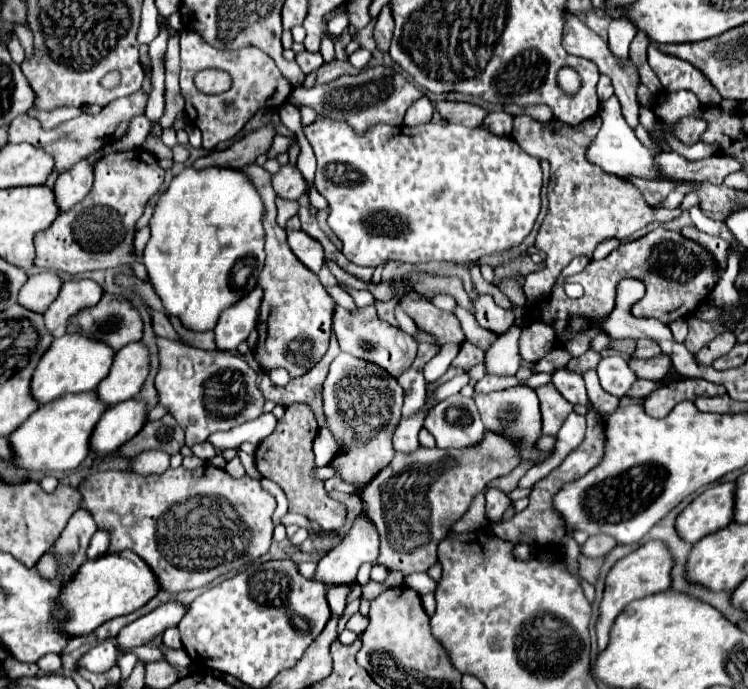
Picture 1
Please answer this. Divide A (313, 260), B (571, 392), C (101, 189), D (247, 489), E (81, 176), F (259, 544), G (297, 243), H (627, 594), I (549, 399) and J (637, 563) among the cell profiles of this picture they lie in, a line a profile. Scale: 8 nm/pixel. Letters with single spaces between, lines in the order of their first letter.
A G
B
C
D F
E
H J
I

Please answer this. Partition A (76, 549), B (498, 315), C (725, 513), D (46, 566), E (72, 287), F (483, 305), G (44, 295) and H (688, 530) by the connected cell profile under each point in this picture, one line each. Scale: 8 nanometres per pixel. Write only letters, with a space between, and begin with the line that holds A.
A
B F
C H
D
E
G

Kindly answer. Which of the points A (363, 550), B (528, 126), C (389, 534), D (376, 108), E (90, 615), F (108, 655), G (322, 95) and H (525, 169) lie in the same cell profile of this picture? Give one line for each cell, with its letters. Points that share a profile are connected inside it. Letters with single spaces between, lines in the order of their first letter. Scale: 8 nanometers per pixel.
A
B
C
D G
E
F
H

